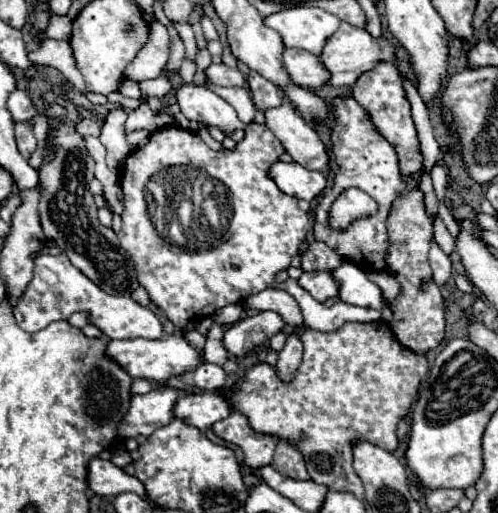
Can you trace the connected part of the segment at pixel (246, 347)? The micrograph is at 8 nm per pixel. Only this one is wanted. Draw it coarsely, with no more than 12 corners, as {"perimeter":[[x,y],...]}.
{"perimeter":[[271,310],[233,324],[223,344],[233,356],[245,356],[283,328]]}

